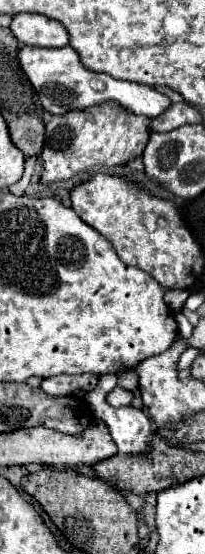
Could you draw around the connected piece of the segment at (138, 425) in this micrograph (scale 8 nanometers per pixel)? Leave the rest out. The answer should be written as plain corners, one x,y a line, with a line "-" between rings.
101,375
97,386
85,394
85,402
89,404
93,416
101,418
107,424
121,454
129,454
129,456
149,454
151,438
153,438
149,418
133,406
113,408
106,402
107,394
116,385
116,375

